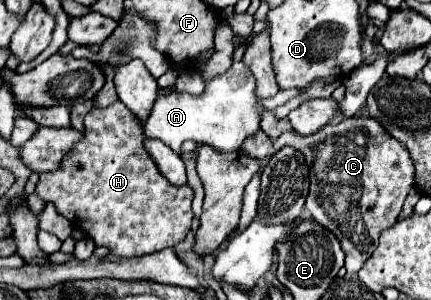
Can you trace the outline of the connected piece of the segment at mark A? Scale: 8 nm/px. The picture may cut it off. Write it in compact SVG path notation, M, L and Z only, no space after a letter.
M234 62L224 74L218 74L206 80L206 90L200 96L186 92L170 92L168 96L158 96L150 118L144 128L144 136L158 138L174 152L188 140L196 144L208 144L218 152L238 152L246 138L254 136L260 130L260 116L266 112L266 106L256 94L256 78L244 62Z

